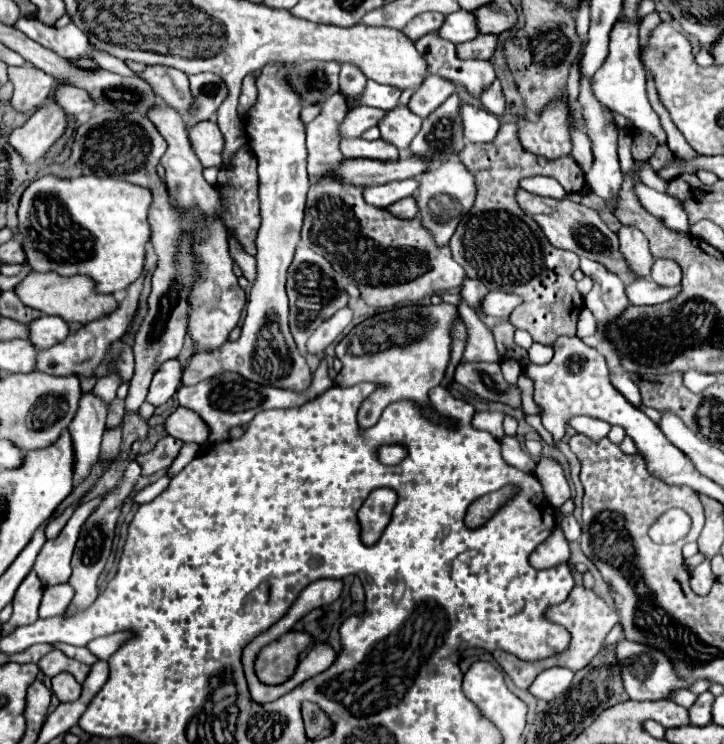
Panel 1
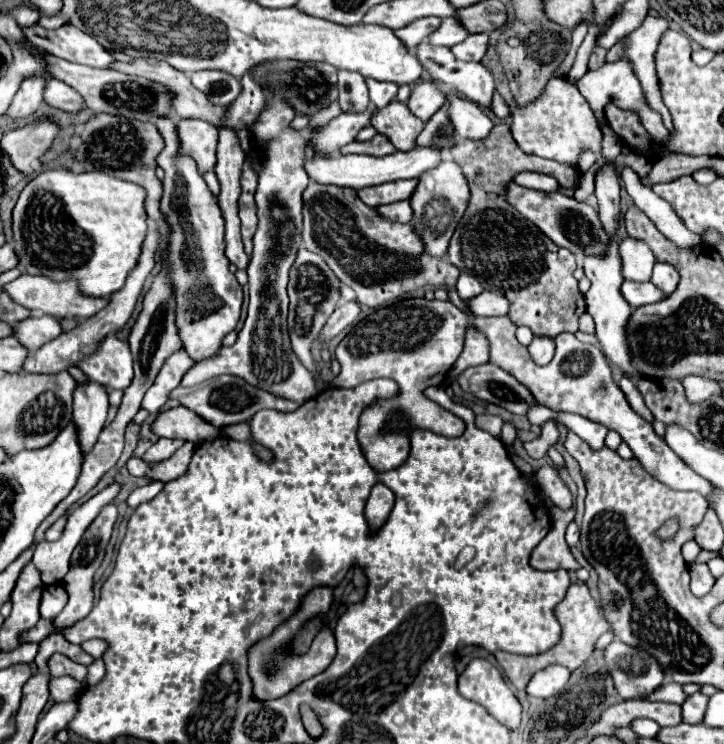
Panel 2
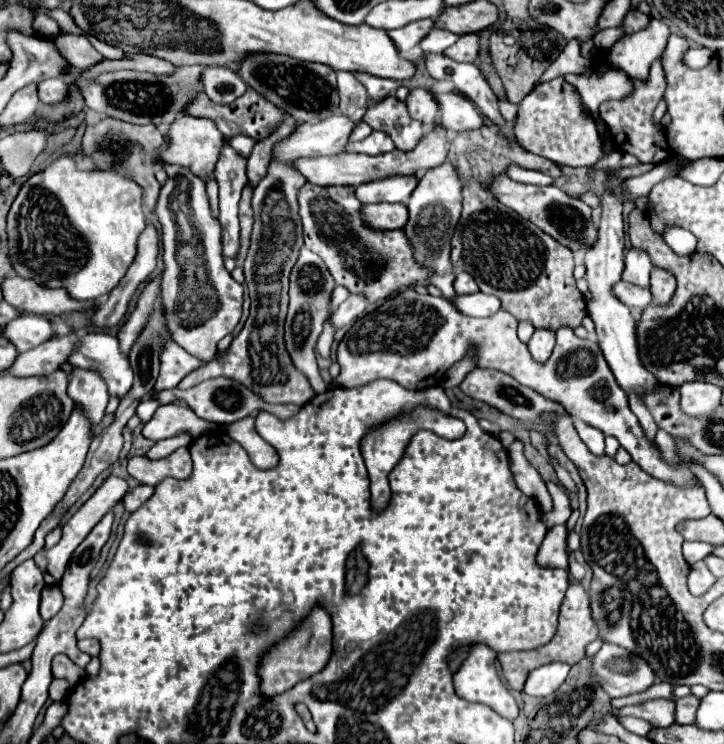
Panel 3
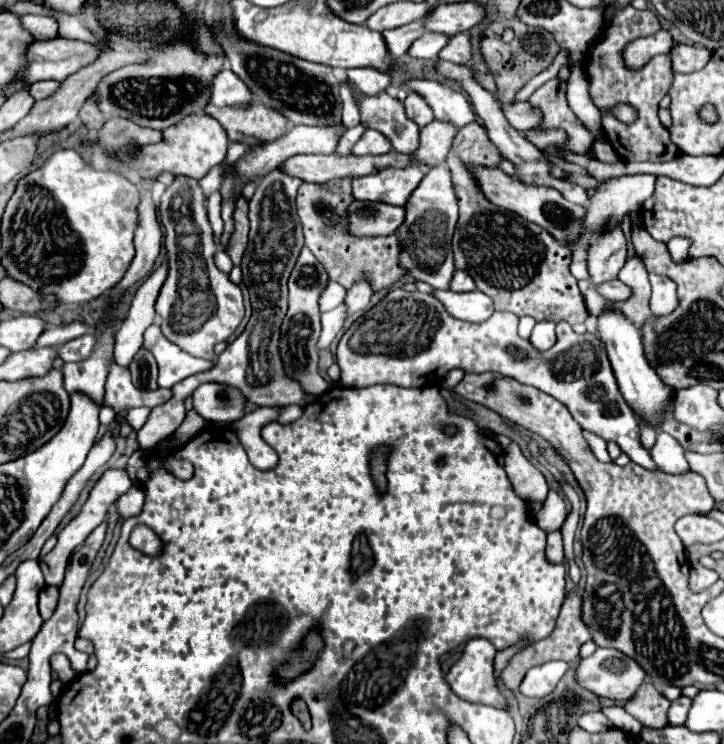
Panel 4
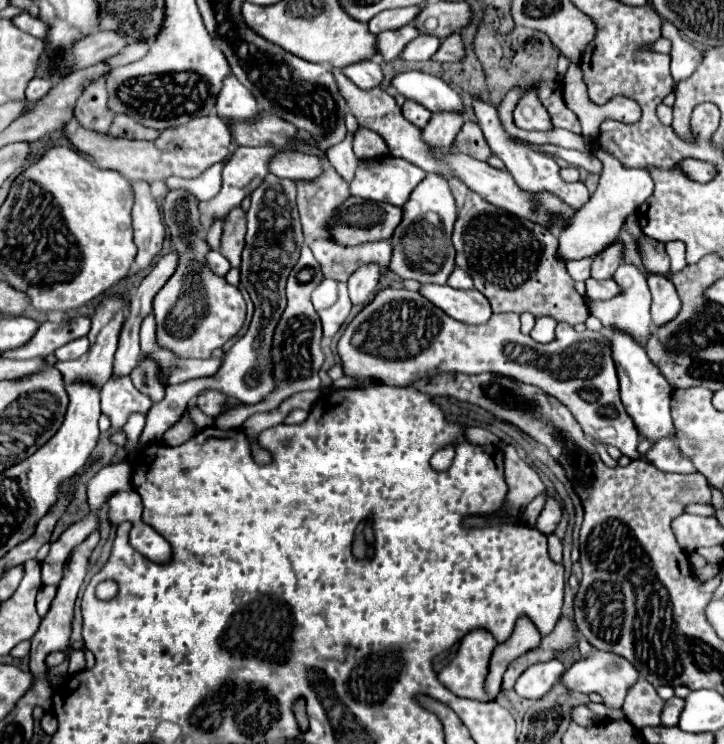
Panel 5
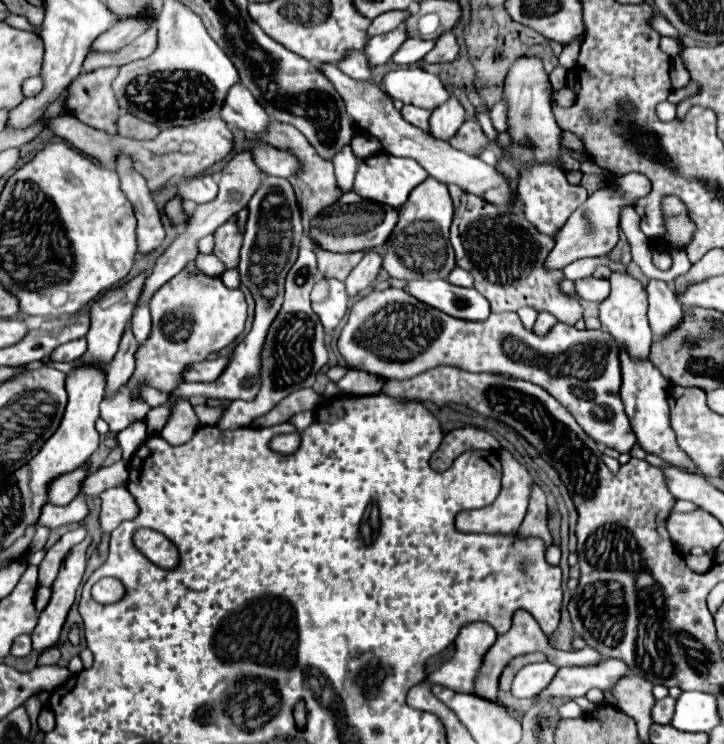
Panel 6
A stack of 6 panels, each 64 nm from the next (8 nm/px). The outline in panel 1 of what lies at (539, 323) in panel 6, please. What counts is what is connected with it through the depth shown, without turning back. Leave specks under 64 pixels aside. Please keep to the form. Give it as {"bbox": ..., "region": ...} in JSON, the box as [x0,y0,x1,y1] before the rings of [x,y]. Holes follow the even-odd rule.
{"bbox":[528,344,554,364],"region":[[[532,344],[532,348],[528,350],[528,356],[534,364],[548,364],[554,356],[554,348],[550,344]]]}

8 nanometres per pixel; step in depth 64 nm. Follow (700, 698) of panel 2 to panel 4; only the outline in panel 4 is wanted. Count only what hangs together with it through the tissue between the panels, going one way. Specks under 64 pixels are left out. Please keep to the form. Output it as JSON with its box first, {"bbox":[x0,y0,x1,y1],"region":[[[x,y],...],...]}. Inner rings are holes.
{"bbox":[668,696,692,726],"region":[[[680,696],[678,700],[674,700],[670,704],[670,708],[668,708],[668,724],[672,724],[672,726],[684,724],[690,704],[692,704],[692,700],[690,698],[684,698],[684,696]]]}

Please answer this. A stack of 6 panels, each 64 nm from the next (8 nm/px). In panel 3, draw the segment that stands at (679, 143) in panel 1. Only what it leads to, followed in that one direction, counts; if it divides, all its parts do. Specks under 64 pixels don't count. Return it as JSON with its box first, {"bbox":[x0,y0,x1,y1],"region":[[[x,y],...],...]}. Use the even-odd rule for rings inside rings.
{"bbox":[608,18,670,80],"region":[[[654,18],[646,30],[618,40],[610,48],[608,60],[612,64],[618,64],[624,72],[628,72],[628,76],[644,80],[648,76],[652,60],[662,56],[668,36],[670,28]]]}

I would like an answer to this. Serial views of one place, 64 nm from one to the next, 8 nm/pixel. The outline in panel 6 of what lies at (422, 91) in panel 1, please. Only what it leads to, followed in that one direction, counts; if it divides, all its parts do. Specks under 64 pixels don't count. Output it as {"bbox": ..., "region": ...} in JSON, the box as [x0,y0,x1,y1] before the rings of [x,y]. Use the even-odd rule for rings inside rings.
{"bbox":[402,106,430,130],"region":[[[404,106],[402,108],[402,116],[404,120],[408,120],[410,124],[414,124],[416,128],[422,128],[422,130],[430,130],[430,112],[424,110],[424,108],[418,108],[418,106]]]}

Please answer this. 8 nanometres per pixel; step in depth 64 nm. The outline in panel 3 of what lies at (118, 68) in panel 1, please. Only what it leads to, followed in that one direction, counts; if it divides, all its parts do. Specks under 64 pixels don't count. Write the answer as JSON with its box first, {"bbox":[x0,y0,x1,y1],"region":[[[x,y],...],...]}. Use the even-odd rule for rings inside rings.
{"bbox":[50,32,102,68],"region":[[[58,32],[54,38],[50,38],[62,56],[74,66],[74,68],[86,68],[90,64],[96,64],[102,60],[102,56],[90,46],[90,42],[84,36],[72,36],[72,34],[62,34]]]}

